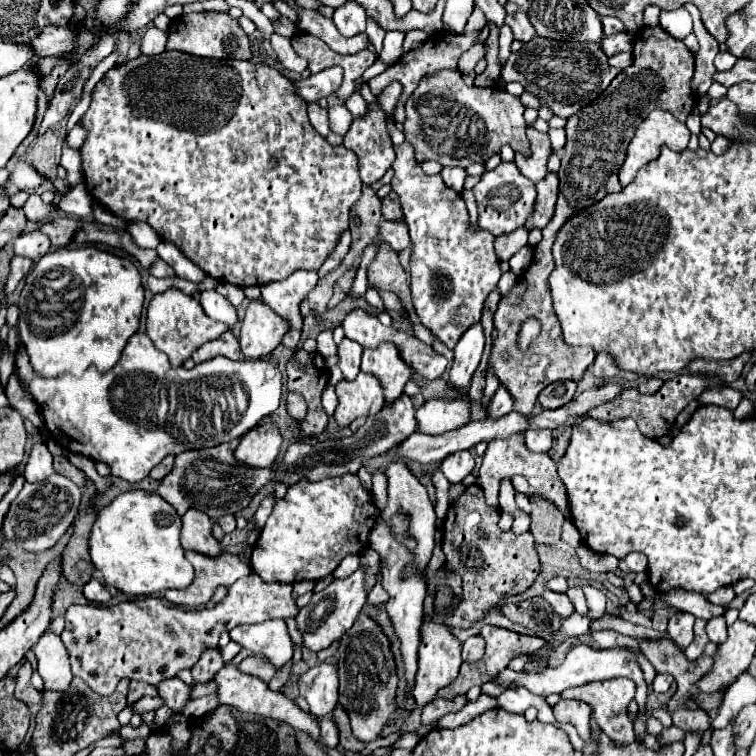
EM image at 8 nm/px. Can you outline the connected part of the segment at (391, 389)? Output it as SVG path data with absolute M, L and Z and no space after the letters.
M389 342L381 344L375 350L363 350L361 372L375 374L375 378L379 378L387 406L391 406L391 402L403 394L403 386L411 378L411 368L401 360L399 350Z

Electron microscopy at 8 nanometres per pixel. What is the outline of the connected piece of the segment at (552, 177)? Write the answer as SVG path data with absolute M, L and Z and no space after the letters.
M547 174L539 184L537 184L537 200L535 200L535 210L531 214L531 218L527 218L527 222L523 224L525 230L533 230L533 228L545 228L547 222L553 216L555 210L555 202L557 202L557 174Z

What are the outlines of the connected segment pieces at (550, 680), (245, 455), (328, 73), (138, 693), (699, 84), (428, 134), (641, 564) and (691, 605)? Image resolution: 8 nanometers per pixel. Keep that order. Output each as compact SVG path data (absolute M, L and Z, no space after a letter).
M579 644L573 646L567 654L567 658L563 660L563 664L559 664L557 668L543 668L541 672L537 670L521 670L521 672L513 672L509 668L501 670L495 678L491 678L489 682L485 682L481 686L481 692L491 696L491 698L499 698L507 688L527 688L531 694L537 696L549 696L549 694L561 694L567 688L573 686L581 686L587 682L595 682L595 680L607 680L607 678L617 678L617 676L625 676L631 678L635 682L635 700L639 704L639 718L635 720L635 732L643 734L645 732L645 700L647 700L647 684L643 680L643 672L639 668L639 664L635 662L635 656L631 654L631 650L623 650L623 648L615 648L615 650L599 650L587 644Z
M259 424L239 440L235 458L255 468L271 466L279 454L281 442L283 438L275 424Z
M331 66L331 68L325 68L323 72L311 74L309 78L295 80L293 86L295 86L295 94L299 94L299 98L303 98L307 102L317 102L317 100L333 94L341 86L341 80L343 80L343 70L339 66Z
M131 682L129 684L129 694L127 694L127 702L133 704L143 696L157 696L157 688L147 684L147 682Z
M689 4L685 6L689 10L689 14L693 16L693 24L695 24L695 36L699 40L699 50L695 52L695 74L691 78L691 88L695 90L697 96L703 96L713 83L712 77L716 69L713 64L717 52L719 52L719 44L715 42L715 38L711 38L711 34L705 32L705 26L701 22L699 10Z
M441 70L439 74L423 78L415 92L405 102L405 140L415 148L415 160L437 160L441 166L483 164L493 154L509 144L515 152L529 156L529 142L525 136L525 106L517 96L501 90L499 86L477 88L467 86L457 70Z
M631 552L631 554L627 554L625 558L619 560L619 570L623 574L645 572L645 568L647 568L647 556L641 554L641 552Z
M671 590L667 594L661 594L664 602L673 608L693 614L696 618L706 621L713 616L723 616L727 612L729 606L715 606L711 602L707 602L701 594L697 592L687 592L687 590Z

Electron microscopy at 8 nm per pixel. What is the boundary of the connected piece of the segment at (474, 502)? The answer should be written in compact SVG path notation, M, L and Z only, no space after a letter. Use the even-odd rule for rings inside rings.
M467 486L463 496L459 496L459 500L453 502L447 512L447 518L443 522L445 564L463 580L463 602L447 618L447 624L451 628L469 628L475 622L483 620L485 612L493 606L499 606L505 596L515 596L529 590L541 570L531 532L519 536L513 532L501 532L497 520L499 512L487 506L483 490L479 486ZM451 510L455 512L453 526ZM479 530L485 530L487 538L479 538Z

